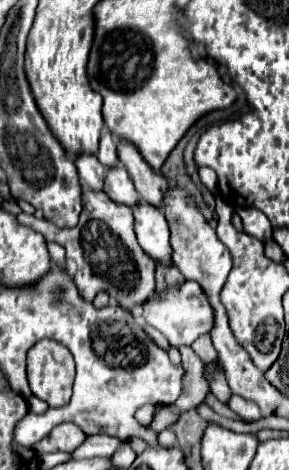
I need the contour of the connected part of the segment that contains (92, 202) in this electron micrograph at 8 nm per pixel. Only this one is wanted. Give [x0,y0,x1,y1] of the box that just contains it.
[24,193,154,309]

